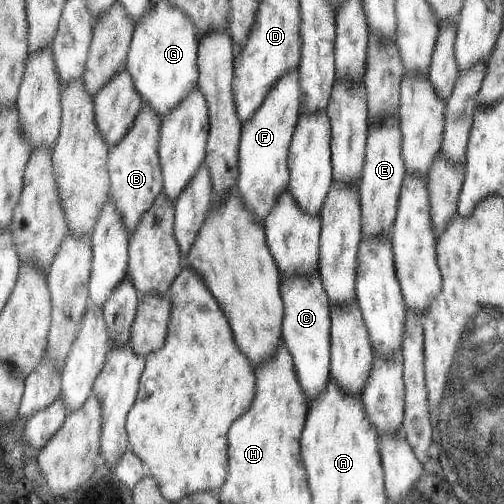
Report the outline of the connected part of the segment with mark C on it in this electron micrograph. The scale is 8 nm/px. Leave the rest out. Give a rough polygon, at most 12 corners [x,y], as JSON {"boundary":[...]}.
{"boundary":[[319,269],[282,282],[282,338],[314,402],[330,381]]}

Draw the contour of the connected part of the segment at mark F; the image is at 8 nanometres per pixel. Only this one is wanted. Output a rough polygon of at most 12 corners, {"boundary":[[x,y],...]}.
{"boundary":[[300,72],[242,124],[236,188],[260,222],[290,184]]}

